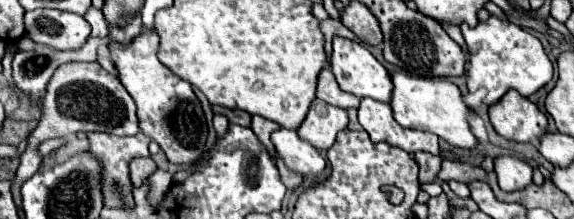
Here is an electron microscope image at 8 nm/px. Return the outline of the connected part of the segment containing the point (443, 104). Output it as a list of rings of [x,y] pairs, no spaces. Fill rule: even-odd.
[[[394,72],[390,74],[392,78],[392,114],[394,120],[402,128],[412,128],[412,130],[424,130],[432,132],[438,138],[444,138],[448,144],[458,146],[458,148],[474,148],[476,146],[476,136],[470,130],[468,124],[468,106],[464,104],[460,90],[456,84],[440,78],[420,78],[420,76],[410,76],[404,72]]]

